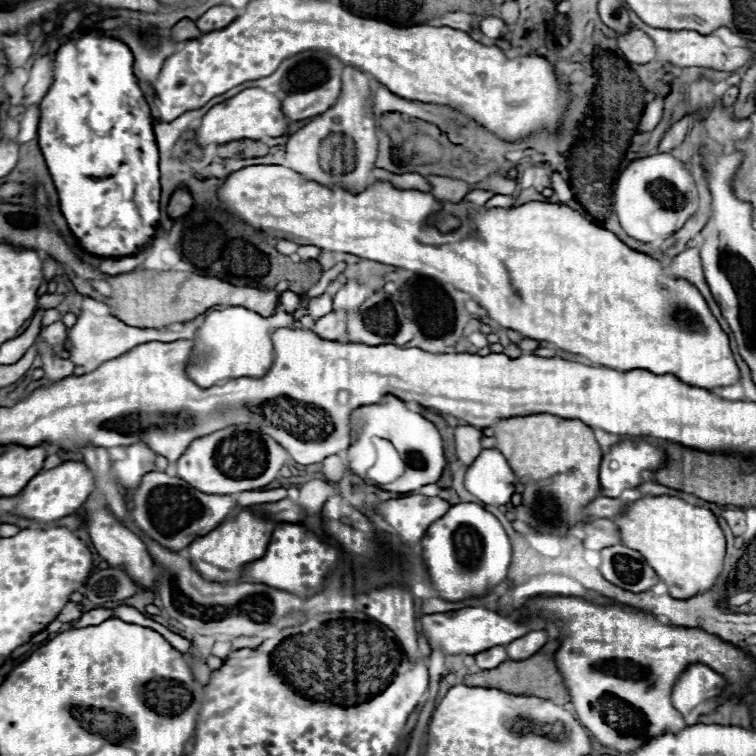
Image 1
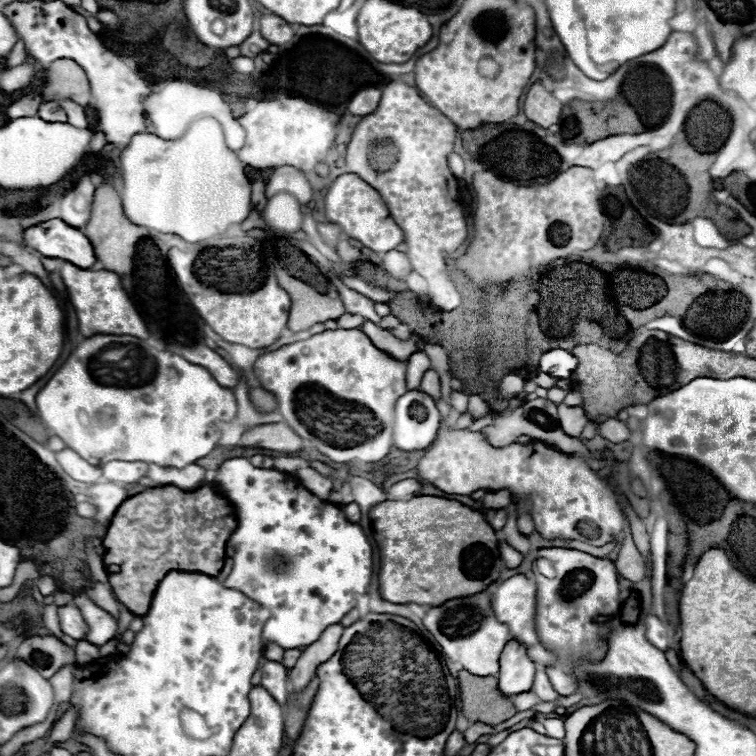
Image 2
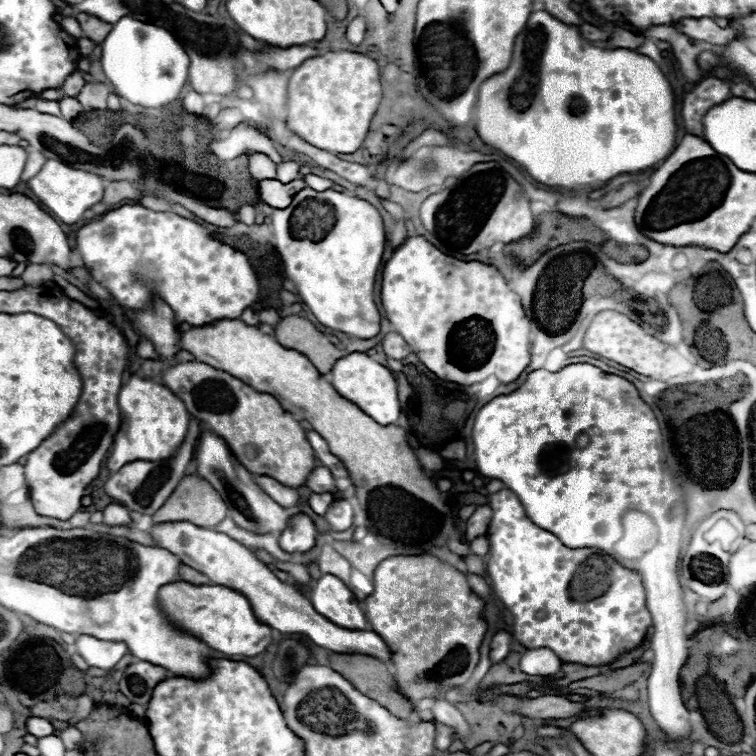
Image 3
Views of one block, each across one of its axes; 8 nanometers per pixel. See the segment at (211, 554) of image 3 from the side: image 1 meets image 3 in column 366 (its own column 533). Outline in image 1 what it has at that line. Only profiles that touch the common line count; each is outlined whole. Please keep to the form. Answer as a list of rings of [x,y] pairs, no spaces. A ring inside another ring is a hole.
[[[534,630],[534,632],[528,632],[526,636],[510,642],[506,646],[506,652],[508,652],[508,660],[514,660],[514,662],[520,662],[520,660],[526,660],[530,656],[534,656],[544,644],[548,642],[548,634],[544,630]]]

